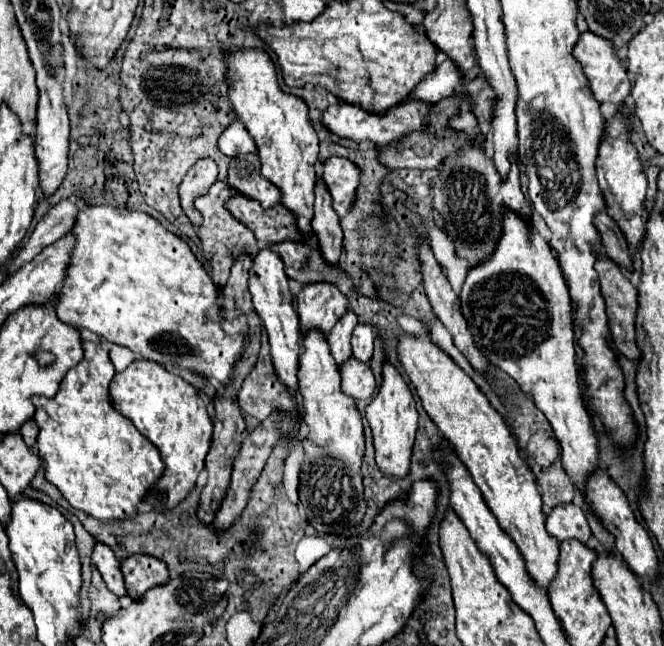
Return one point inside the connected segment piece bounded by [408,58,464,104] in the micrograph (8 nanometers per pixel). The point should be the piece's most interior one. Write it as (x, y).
(445, 80)

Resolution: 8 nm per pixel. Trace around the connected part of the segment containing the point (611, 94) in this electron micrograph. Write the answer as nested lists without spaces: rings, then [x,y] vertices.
[[[584,32],[574,48],[574,58],[582,66],[592,96],[602,102],[620,104],[630,94],[630,78],[626,62],[612,50],[612,44],[602,42],[596,34]]]

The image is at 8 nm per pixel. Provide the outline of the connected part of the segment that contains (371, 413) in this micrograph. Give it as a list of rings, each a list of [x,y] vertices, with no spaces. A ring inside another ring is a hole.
[[[390,364],[382,370],[382,388],[376,398],[366,406],[366,420],[372,428],[376,466],[390,478],[404,478],[410,472],[410,456],[414,446],[414,434],[418,428],[418,412],[408,384],[402,380],[398,370]]]

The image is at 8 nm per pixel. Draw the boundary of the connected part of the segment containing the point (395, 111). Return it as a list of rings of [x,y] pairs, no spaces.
[[[400,102],[396,106],[392,106],[390,110],[386,110],[384,114],[374,114],[374,112],[366,112],[360,106],[354,104],[334,104],[328,106],[328,110],[322,116],[322,124],[330,130],[330,134],[336,134],[340,138],[350,138],[356,142],[362,140],[370,140],[376,146],[384,146],[396,138],[402,138],[404,134],[410,134],[412,130],[418,130],[420,126],[424,126],[424,118],[428,118],[428,110],[430,106],[416,106],[416,102]]]

